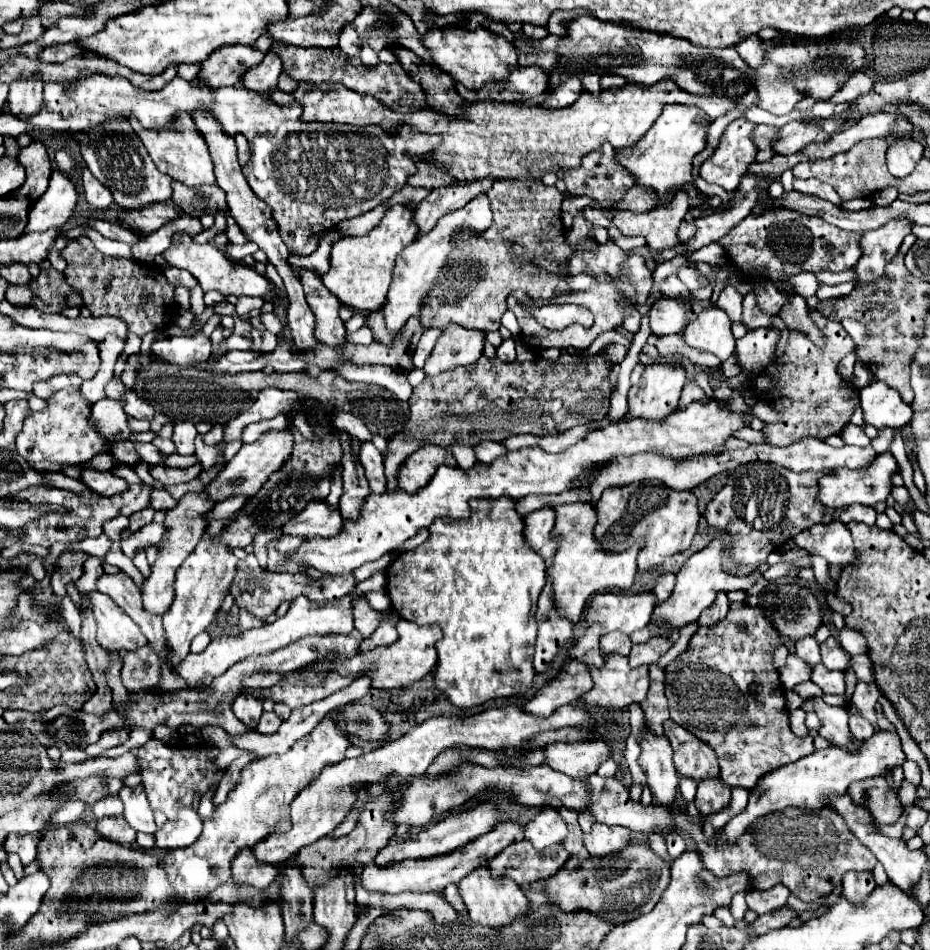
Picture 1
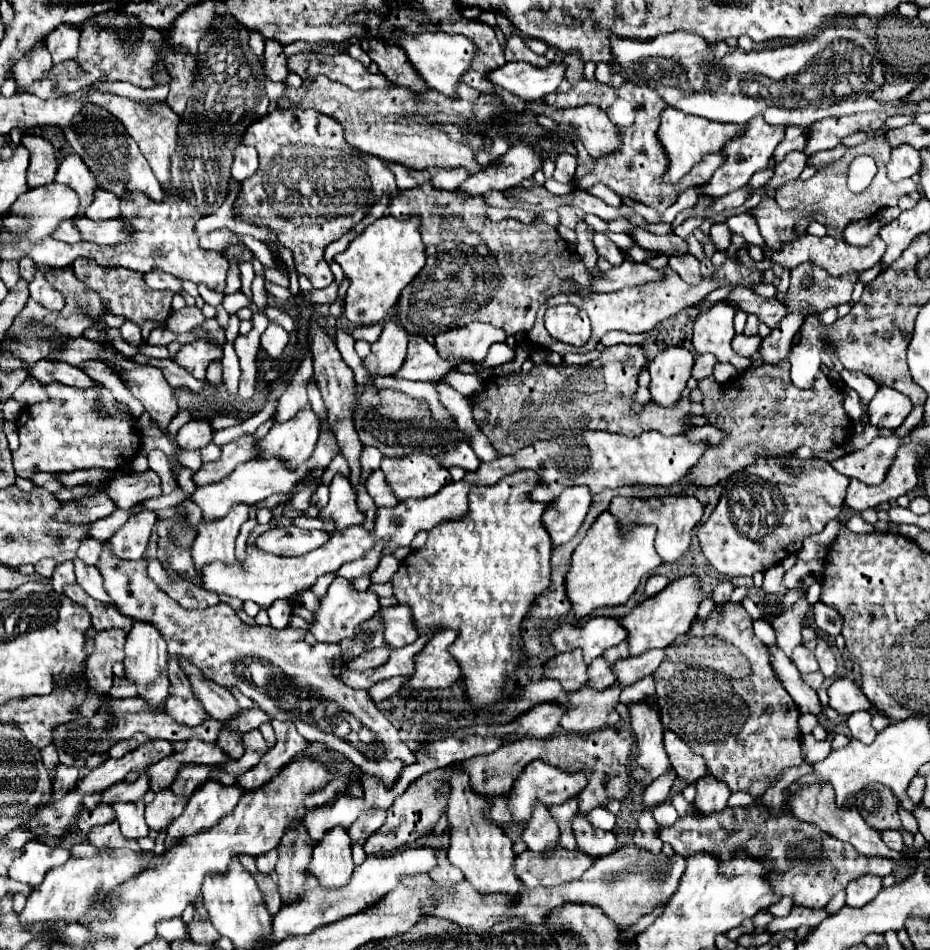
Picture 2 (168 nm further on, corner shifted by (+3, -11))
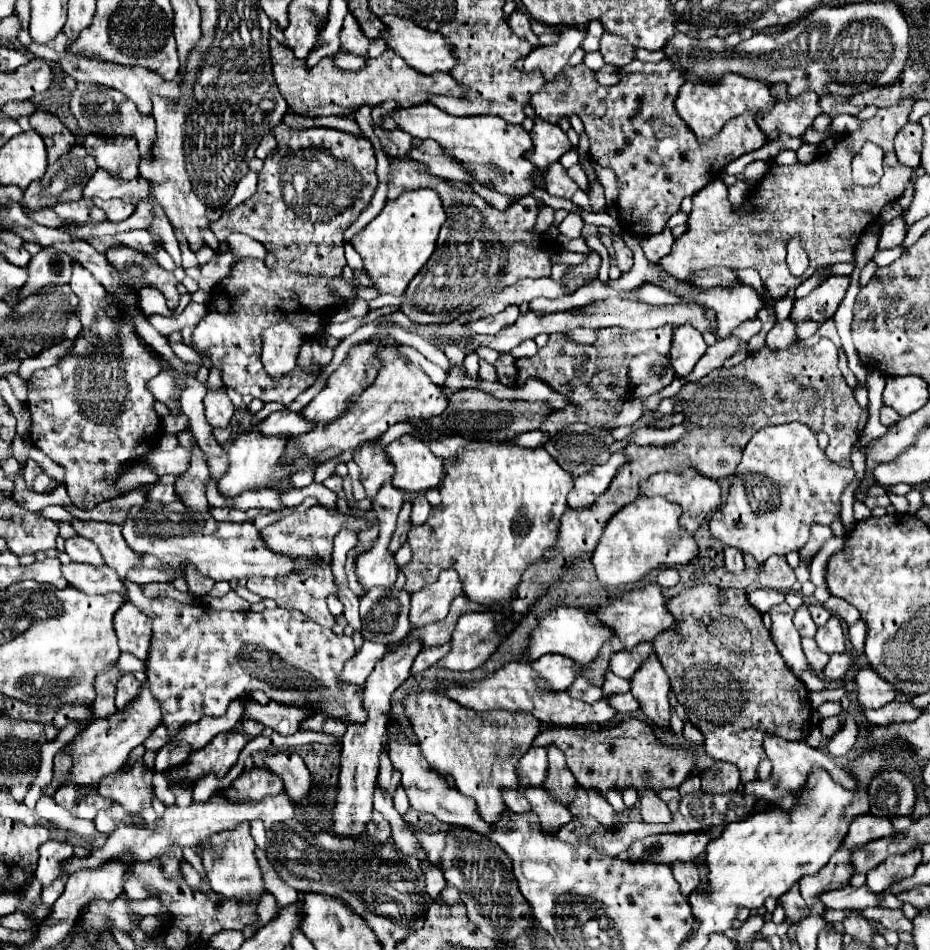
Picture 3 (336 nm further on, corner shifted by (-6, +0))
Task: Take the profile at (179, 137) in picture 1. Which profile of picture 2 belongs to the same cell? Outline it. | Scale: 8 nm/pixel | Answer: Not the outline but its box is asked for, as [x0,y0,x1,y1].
[86,88,178,184]

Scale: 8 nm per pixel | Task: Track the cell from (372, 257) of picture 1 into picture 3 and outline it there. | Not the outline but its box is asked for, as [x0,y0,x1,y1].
[351,189,445,295]

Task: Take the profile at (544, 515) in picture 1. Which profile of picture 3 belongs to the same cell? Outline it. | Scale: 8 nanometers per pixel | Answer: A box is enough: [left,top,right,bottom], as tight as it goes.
[569,453,625,509]

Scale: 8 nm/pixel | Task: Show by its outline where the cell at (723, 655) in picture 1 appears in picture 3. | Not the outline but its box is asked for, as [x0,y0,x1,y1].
[655,585,813,783]

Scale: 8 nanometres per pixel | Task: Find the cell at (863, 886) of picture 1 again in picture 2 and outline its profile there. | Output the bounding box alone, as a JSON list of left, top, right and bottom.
[846,876,882,906]

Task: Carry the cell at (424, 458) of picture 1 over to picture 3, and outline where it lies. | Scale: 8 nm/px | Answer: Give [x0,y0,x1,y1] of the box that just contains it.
[385,435,445,493]

